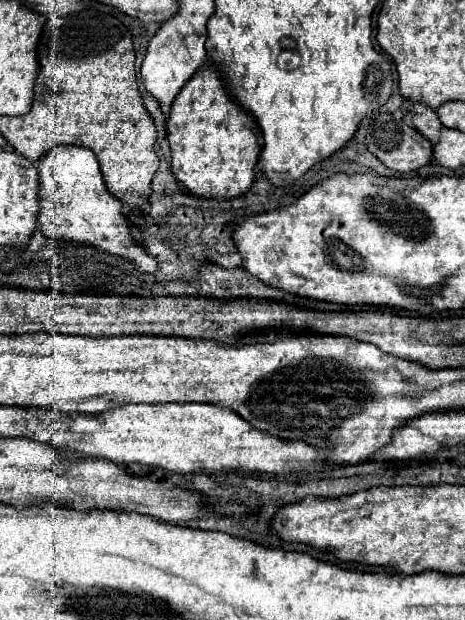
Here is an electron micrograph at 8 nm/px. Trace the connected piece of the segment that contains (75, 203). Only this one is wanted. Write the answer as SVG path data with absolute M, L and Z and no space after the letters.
M60 145L50 149L42 159L34 163L40 177L38 189L38 225L40 231L54 241L76 241L98 247L112 255L122 255L138 265L144 273L156 271L156 259L152 259L130 235L130 221L122 211L122 203L106 189L96 155L86 147Z

